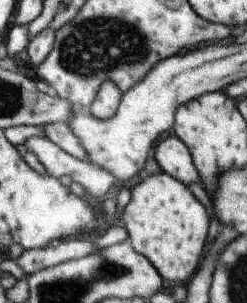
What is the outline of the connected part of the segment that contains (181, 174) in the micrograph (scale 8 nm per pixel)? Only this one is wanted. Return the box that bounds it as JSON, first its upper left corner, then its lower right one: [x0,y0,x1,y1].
[153,136,201,186]

